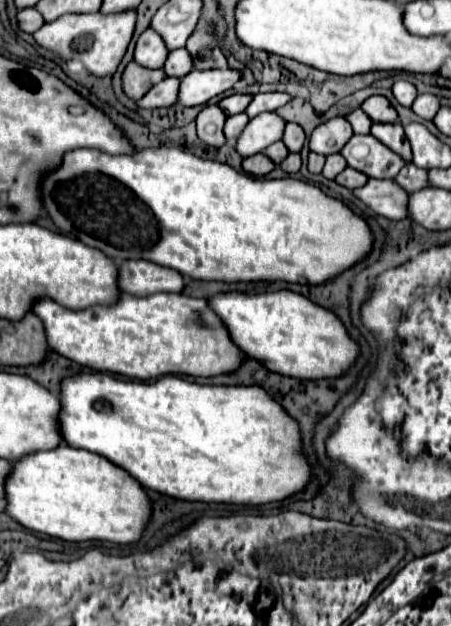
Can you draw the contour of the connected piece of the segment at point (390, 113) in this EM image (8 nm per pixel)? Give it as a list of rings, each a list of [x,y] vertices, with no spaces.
[[[368,97],[364,103],[362,103],[362,111],[372,119],[372,121],[378,121],[378,123],[394,123],[398,121],[398,115],[396,115],[396,109],[390,105],[390,101],[386,97]]]

